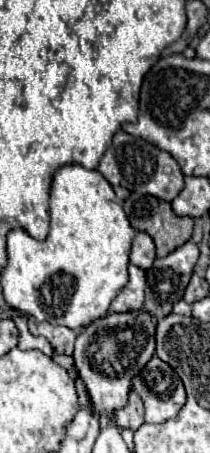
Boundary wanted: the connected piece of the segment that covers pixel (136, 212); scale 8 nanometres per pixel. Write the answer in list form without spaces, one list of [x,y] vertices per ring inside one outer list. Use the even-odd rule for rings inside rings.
[[[132,193],[124,201],[124,211],[136,231],[146,231],[156,245],[156,255],[166,257],[192,237],[192,219],[178,217],[172,205],[152,195]]]

